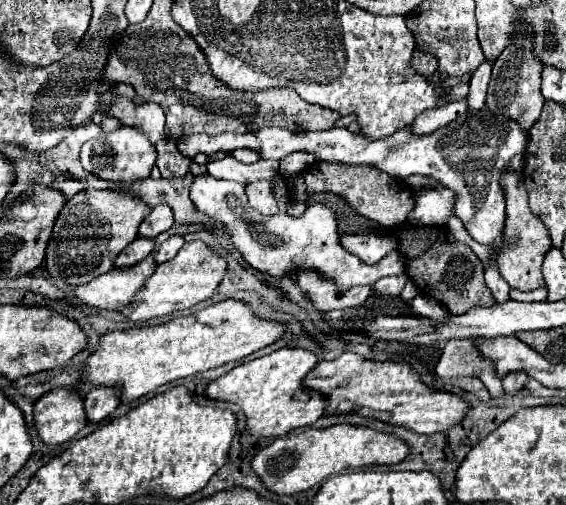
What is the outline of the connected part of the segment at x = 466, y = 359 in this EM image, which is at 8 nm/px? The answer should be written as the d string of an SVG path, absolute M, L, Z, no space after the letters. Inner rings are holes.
M472 337L466 339L453 338L447 341L446 347L440 355L440 361L434 367L434 373L438 377L472 375L472 377L482 379L494 399L504 395L502 381L496 377L493 363L480 357Z

